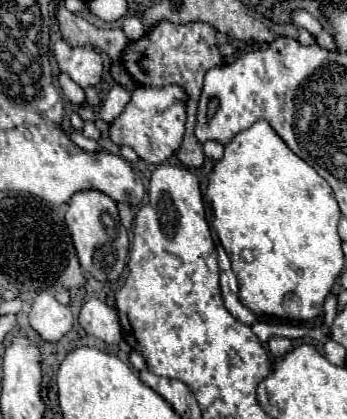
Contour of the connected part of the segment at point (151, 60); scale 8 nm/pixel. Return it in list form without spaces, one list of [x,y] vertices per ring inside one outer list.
[[[161,21],[159,25],[155,25],[145,37],[141,37],[139,41],[133,41],[125,51],[123,51],[123,61],[125,61],[125,69],[129,71],[129,75],[139,83],[139,69],[145,71],[145,79],[143,85],[147,87],[155,87],[155,85],[181,85],[187,95],[187,131],[185,131],[185,139],[177,151],[179,161],[189,167],[201,167],[205,153],[203,153],[203,145],[197,141],[195,137],[195,123],[197,123],[197,105],[199,105],[199,97],[201,97],[201,89],[203,89],[203,79],[205,73],[211,67],[219,67],[223,65],[223,57],[219,55],[219,49],[215,45],[215,29],[207,23],[187,23],[187,25],[175,25],[169,21]]]

